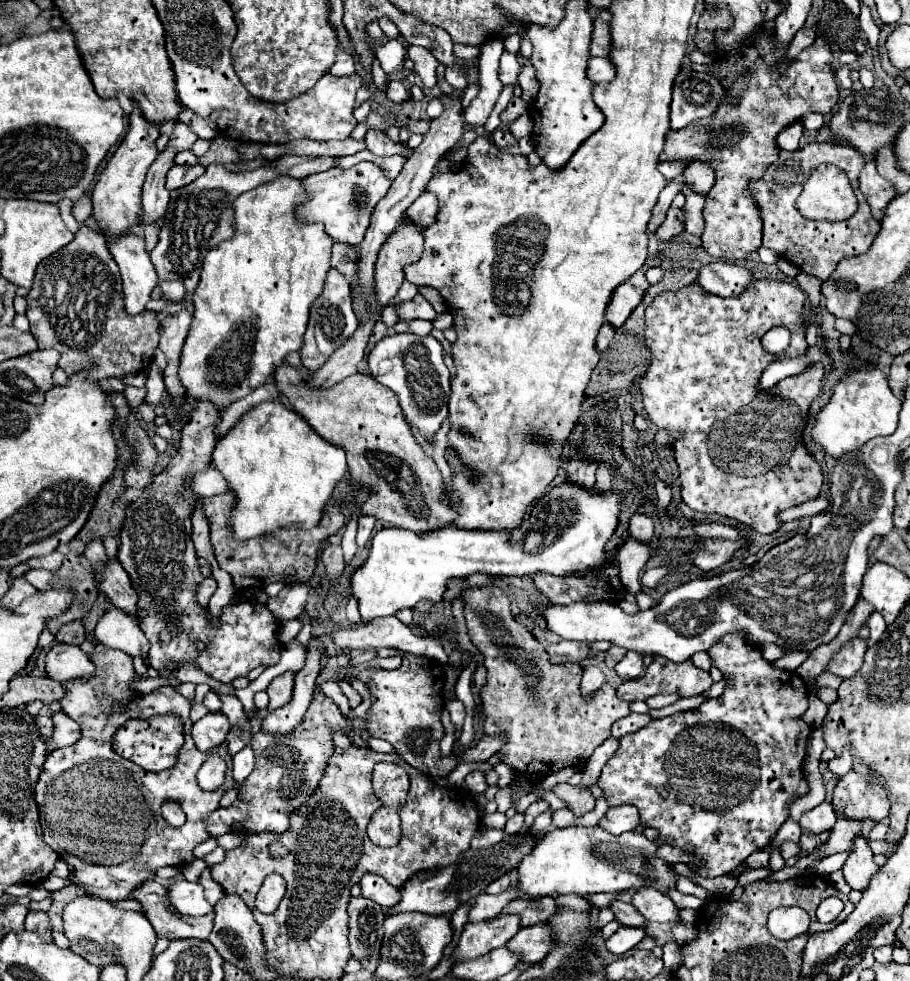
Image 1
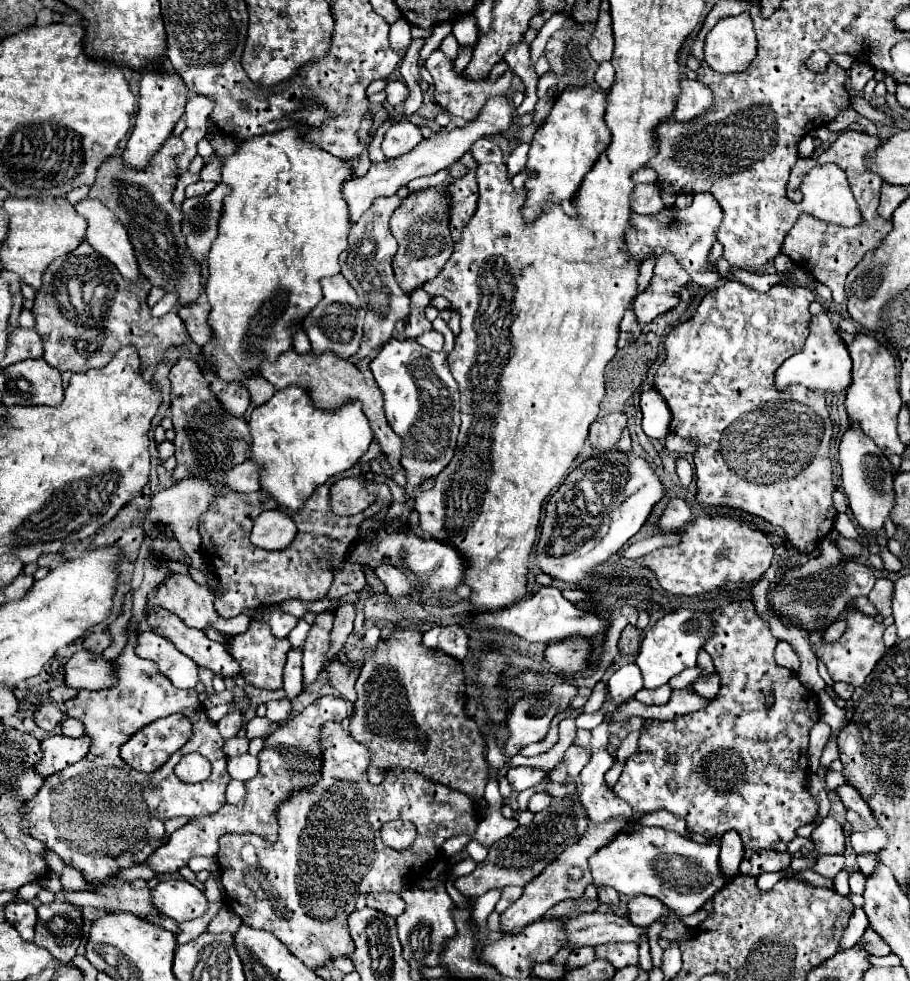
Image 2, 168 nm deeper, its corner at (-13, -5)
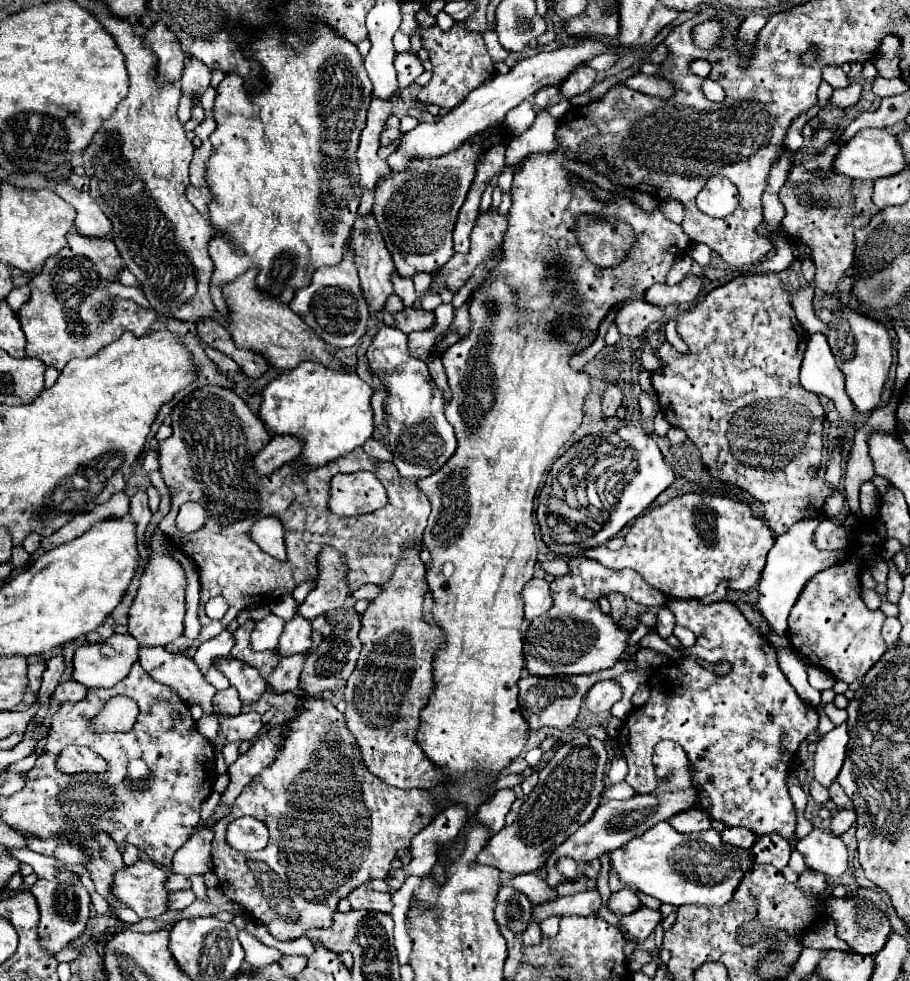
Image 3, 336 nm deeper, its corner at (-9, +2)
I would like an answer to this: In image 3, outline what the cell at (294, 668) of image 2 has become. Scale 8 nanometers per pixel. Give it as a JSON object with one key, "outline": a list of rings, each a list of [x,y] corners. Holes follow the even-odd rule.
{"outline":[[[295,612],[295,618],[285,622],[283,634],[279,638],[279,654],[281,656],[291,656],[291,654],[301,654],[311,650],[313,640],[311,640],[311,622],[307,618],[303,618],[299,612]]]}

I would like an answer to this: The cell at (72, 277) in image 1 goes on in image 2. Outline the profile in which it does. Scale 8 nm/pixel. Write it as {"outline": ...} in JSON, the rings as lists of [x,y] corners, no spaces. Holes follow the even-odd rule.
{"outline":[[[83,241],[75,251],[59,257],[53,265],[49,265],[47,273],[43,275],[43,287],[37,291],[33,315],[37,321],[35,331],[41,335],[43,347],[45,347],[43,359],[55,365],[59,371],[85,373],[89,369],[107,365],[119,349],[131,345],[139,353],[141,371],[143,373],[153,371],[163,361],[163,355],[171,347],[181,347],[189,335],[177,311],[169,311],[159,319],[151,317],[147,307],[149,289],[151,289],[151,283],[147,279],[139,281],[139,285],[131,285],[127,279],[121,277],[115,265],[107,261],[107,257],[101,257],[87,241]]]}

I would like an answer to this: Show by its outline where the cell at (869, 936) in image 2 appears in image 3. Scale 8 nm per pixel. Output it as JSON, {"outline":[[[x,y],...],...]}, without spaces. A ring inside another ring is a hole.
{"outline":[[[857,890],[853,896],[827,900],[827,914],[837,924],[837,938],[847,942],[847,946],[855,954],[875,956],[879,950],[883,950],[883,946],[891,934],[887,910],[889,910],[889,906],[887,906],[887,902],[883,902],[883,894],[877,890]]]}

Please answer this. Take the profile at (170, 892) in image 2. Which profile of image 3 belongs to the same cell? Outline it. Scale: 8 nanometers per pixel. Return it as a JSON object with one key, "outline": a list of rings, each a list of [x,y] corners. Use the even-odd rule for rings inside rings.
{"outline":[[[139,858],[135,864],[123,866],[115,874],[113,884],[111,884],[111,894],[123,904],[127,904],[131,910],[135,910],[139,918],[157,918],[167,910],[169,890],[165,888],[165,880],[167,880],[167,874],[161,868],[157,868],[153,862],[143,862]]]}

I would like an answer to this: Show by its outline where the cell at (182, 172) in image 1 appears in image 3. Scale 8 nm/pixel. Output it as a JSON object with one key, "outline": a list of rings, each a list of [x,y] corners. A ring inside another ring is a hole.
{"outline":[[[189,186],[189,188],[187,188],[187,198],[189,198],[189,202],[191,202],[201,214],[209,214],[209,202],[213,200],[213,194],[209,192],[209,188]]]}

